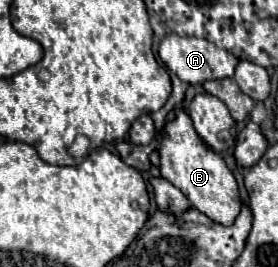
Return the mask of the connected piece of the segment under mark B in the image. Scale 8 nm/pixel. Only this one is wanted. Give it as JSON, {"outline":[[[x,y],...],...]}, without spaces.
{"outline":[[[181,111],[175,117],[175,121],[165,125],[159,153],[161,153],[161,167],[159,167],[161,177],[173,183],[189,199],[191,207],[205,213],[219,225],[231,225],[237,219],[241,211],[237,181],[229,171],[229,167],[225,165],[225,161],[201,141],[197,131],[193,129],[191,117],[185,111]]]}

